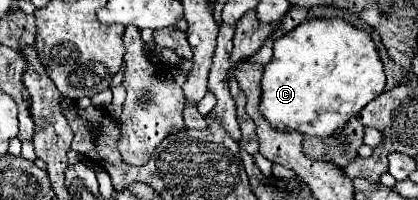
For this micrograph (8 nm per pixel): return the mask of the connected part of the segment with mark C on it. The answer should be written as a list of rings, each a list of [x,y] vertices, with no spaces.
[[[312,18],[298,28],[278,38],[274,44],[274,56],[264,66],[260,82],[260,114],[278,132],[298,132],[306,136],[330,138],[342,132],[346,122],[356,116],[368,102],[384,92],[384,66],[372,38],[346,24],[342,18]]]

